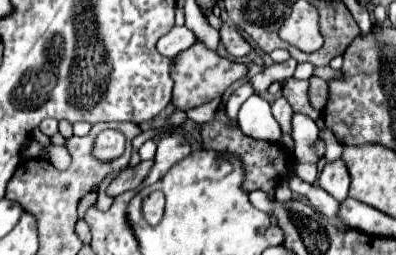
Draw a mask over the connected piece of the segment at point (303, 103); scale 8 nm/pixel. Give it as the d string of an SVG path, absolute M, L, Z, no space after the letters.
M289 78L289 82L285 84L283 88L283 96L291 103L291 107L295 112L303 112L303 114L309 114L319 128L323 128L323 118L321 118L321 112L313 110L311 104L309 104L309 98L307 98L307 82L303 80L295 80L295 78Z

